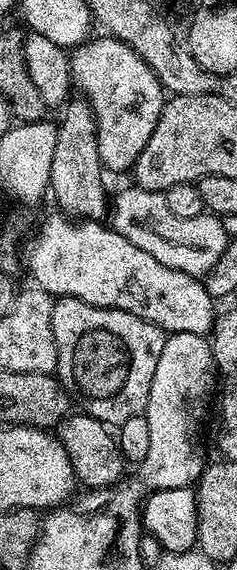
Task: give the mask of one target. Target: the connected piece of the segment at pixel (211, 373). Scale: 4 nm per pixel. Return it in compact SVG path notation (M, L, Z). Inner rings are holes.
M172 333L165 347L161 347L161 359L157 359L157 371L153 371L153 387L149 387L149 399L145 416L149 423L149 455L141 463L147 476L148 490L185 489L194 486L203 474L203 445L199 442L199 424L207 413L211 392L217 389L217 370L215 356L210 340L202 333Z

